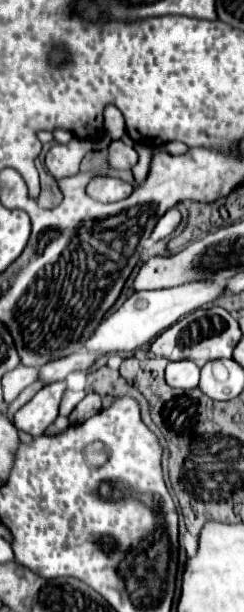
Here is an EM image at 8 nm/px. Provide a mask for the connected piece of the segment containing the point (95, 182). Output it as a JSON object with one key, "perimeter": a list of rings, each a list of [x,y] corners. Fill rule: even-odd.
{"perimeter":[[[97,177],[91,179],[87,185],[87,195],[95,201],[103,201],[103,203],[115,203],[127,197],[127,193],[123,193],[123,181],[117,177]]]}

